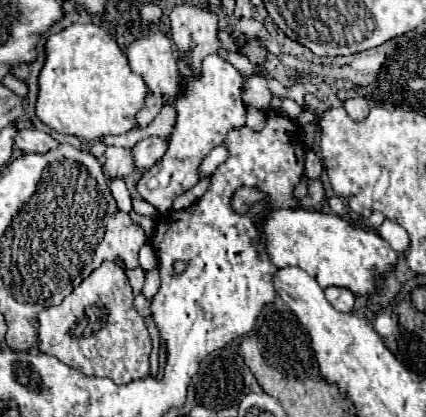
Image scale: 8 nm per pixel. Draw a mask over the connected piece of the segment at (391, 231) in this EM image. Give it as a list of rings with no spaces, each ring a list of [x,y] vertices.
[[[384,220],[384,224],[376,230],[396,252],[402,252],[402,250],[406,250],[408,248],[408,244],[410,244],[410,240],[408,240],[408,232],[402,228],[402,226],[398,226],[396,222],[390,222],[390,220]]]

